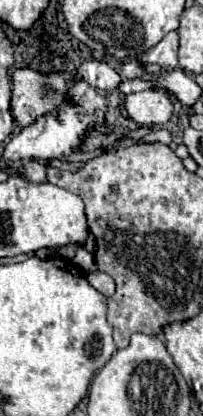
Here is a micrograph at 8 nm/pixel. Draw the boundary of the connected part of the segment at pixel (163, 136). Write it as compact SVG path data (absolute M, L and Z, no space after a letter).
M156 130L152 131L148 135L144 136L140 141L137 143L140 144L142 142L152 143L152 142L160 142L164 143L165 145L170 145L172 143L171 134L167 130Z

